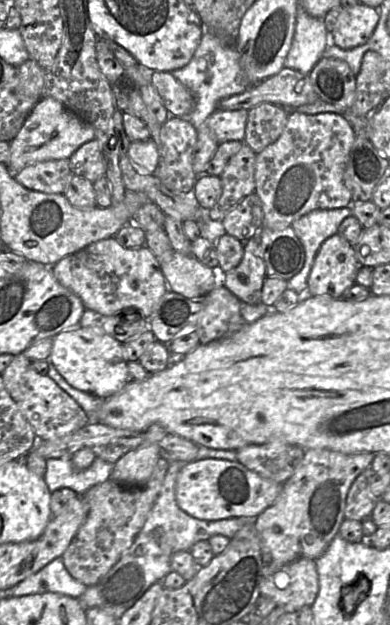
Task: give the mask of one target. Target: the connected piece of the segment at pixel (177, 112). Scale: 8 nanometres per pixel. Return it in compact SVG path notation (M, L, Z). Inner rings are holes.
M153 71L151 83L161 96L170 116L187 116L194 110L196 104L194 95L170 72Z

